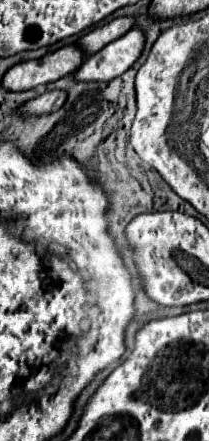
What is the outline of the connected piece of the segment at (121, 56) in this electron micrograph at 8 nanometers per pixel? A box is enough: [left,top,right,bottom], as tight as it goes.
[71,29,143,83]

